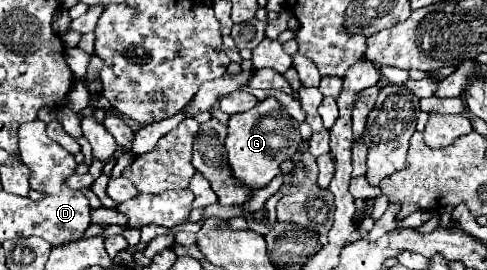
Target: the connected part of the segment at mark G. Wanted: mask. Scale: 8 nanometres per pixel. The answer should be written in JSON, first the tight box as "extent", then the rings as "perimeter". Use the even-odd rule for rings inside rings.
{"extent":[225,96,299,192],"perimeter":[[[273,96],[257,102],[257,106],[249,112],[233,114],[227,124],[225,138],[227,158],[233,176],[253,192],[265,188],[277,174],[281,174],[281,164],[297,152],[299,140],[299,122],[289,118],[285,108]]]}

